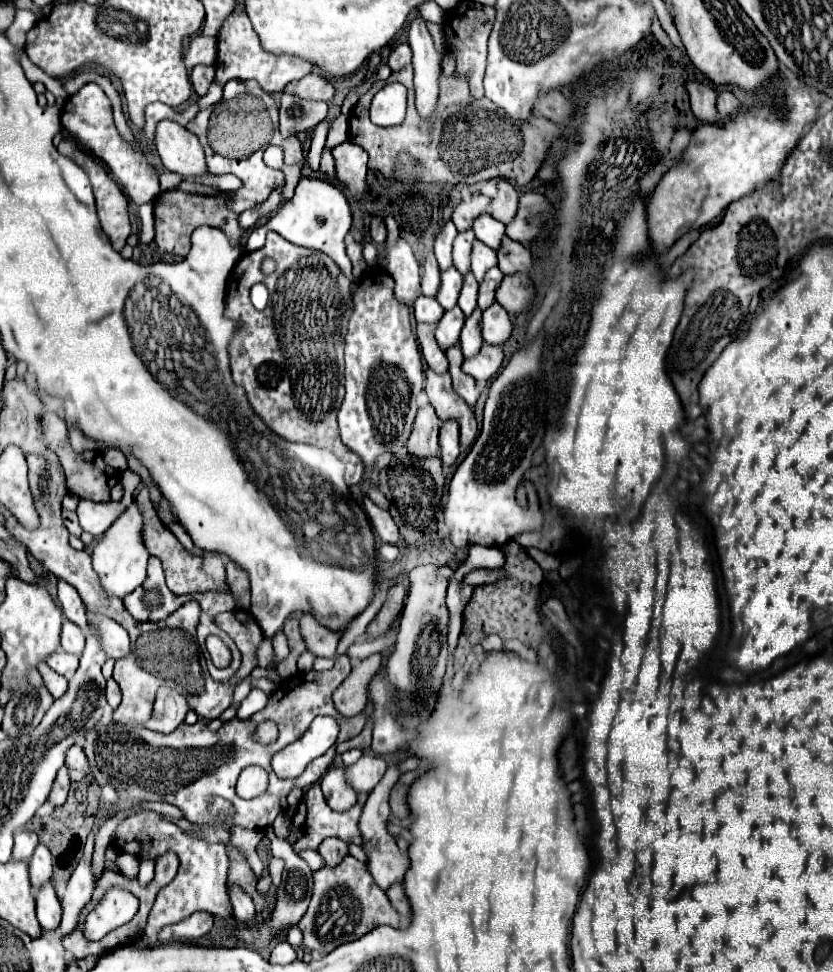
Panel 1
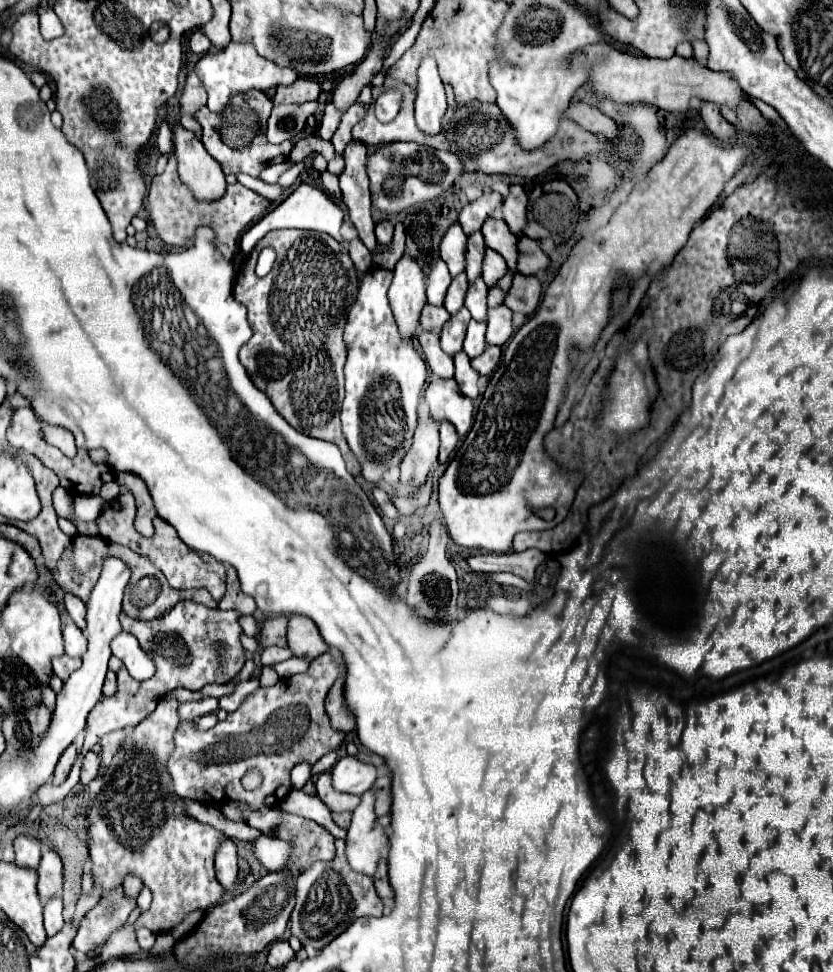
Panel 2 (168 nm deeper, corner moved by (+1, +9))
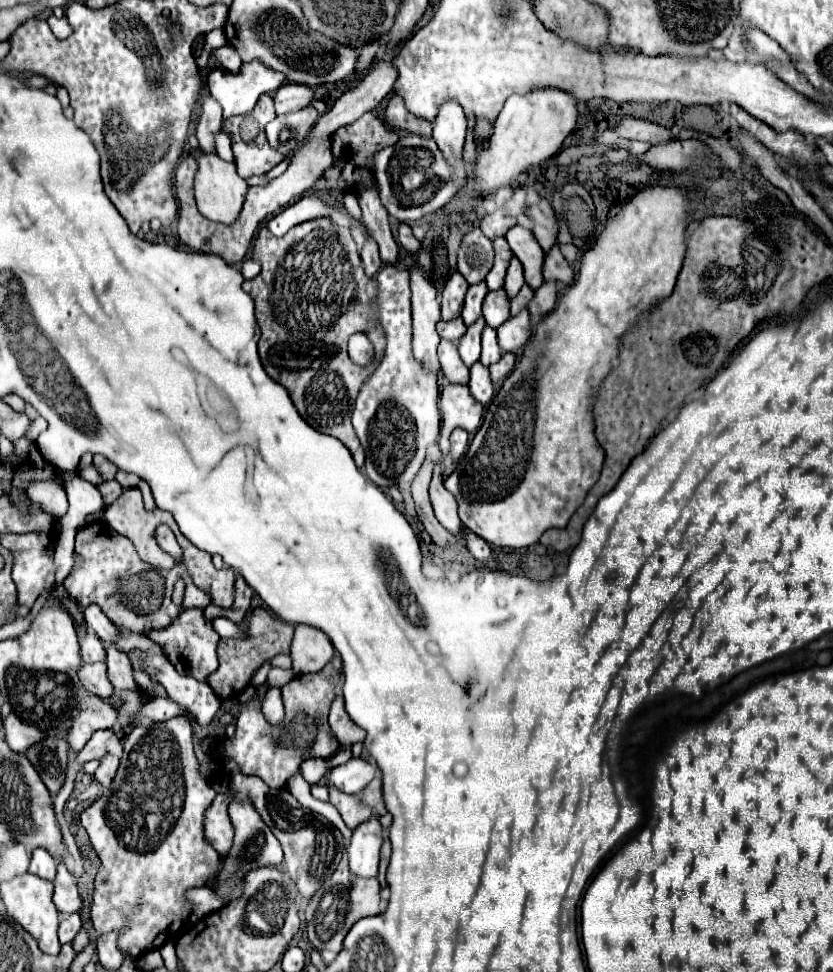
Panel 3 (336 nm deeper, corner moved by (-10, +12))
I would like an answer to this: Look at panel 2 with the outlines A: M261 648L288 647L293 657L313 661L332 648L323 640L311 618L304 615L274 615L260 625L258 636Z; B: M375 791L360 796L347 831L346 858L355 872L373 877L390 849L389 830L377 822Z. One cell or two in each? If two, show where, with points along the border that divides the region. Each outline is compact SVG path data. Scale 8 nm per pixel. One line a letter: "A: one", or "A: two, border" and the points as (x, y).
A: two, border (288, 615), (286, 631), (288, 646)
B: one

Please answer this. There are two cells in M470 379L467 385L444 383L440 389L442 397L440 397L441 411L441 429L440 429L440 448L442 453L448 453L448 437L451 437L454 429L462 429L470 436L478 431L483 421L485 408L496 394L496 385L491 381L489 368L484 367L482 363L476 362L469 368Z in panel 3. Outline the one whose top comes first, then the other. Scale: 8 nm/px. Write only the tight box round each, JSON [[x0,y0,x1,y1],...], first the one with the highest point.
[[467,362,497,407],[440,383,485,453]]

